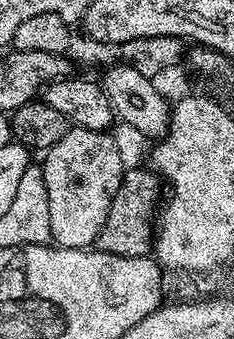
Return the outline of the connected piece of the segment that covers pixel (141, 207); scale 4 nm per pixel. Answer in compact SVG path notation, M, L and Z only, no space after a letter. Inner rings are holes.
M126 168L121 186L113 196L105 226L101 228L101 234L96 239L96 248L104 253L124 257L146 256L155 245L155 218L158 216L159 202L162 200L161 189L163 193L163 182L152 168Z

